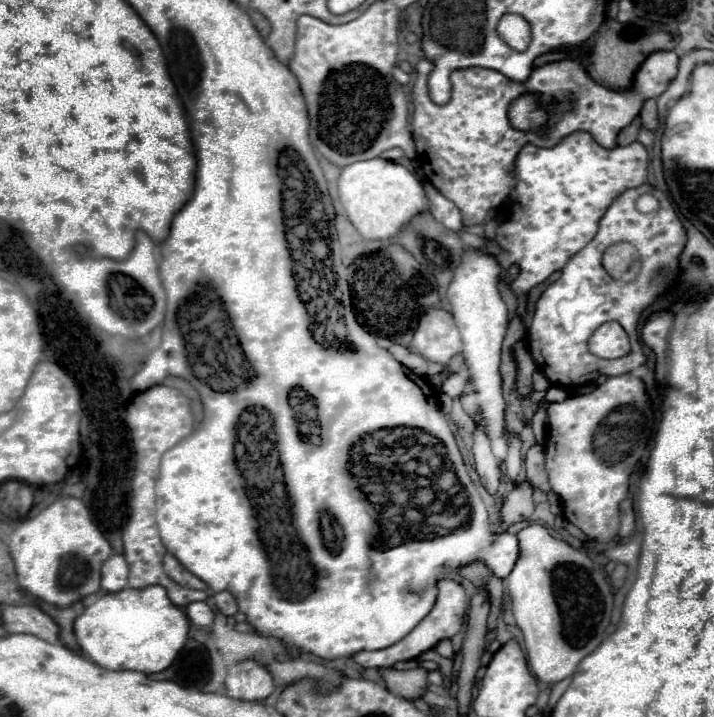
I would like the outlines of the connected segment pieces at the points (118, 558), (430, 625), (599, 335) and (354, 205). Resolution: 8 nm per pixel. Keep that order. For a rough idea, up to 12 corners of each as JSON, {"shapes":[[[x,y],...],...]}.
{"shapes":[[[112,555],[102,565],[102,589],[128,585],[128,563]],[[452,579],[438,583],[434,609],[402,641],[352,659],[392,667],[420,657],[462,627],[468,599]],[[620,323],[600,325],[590,345],[630,345]],[[374,157],[340,171],[338,195],[370,241],[428,209],[404,165]]]}

